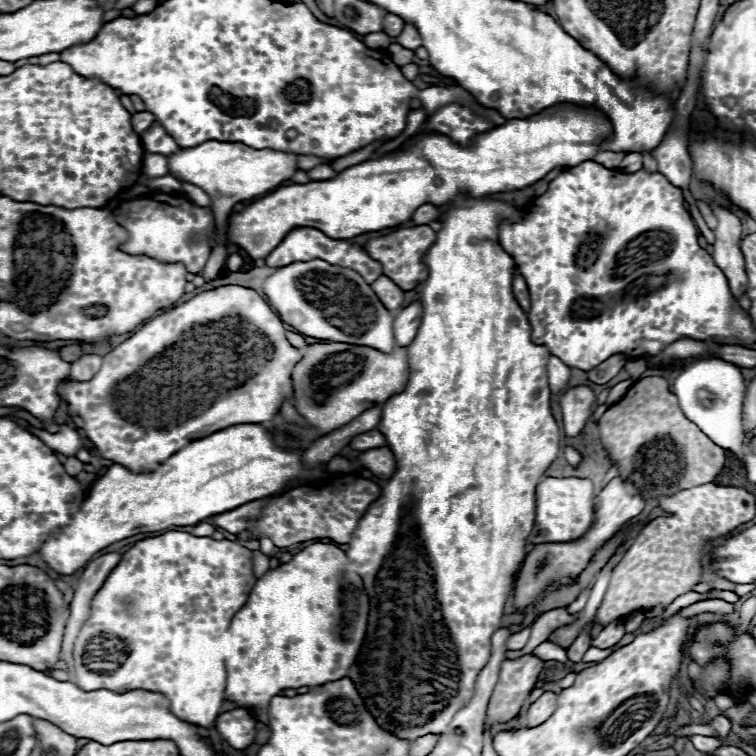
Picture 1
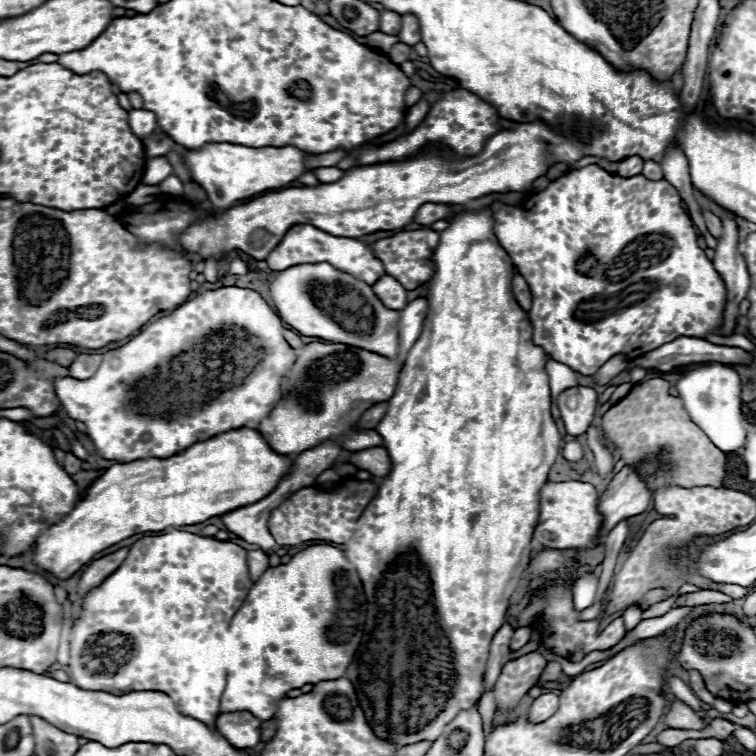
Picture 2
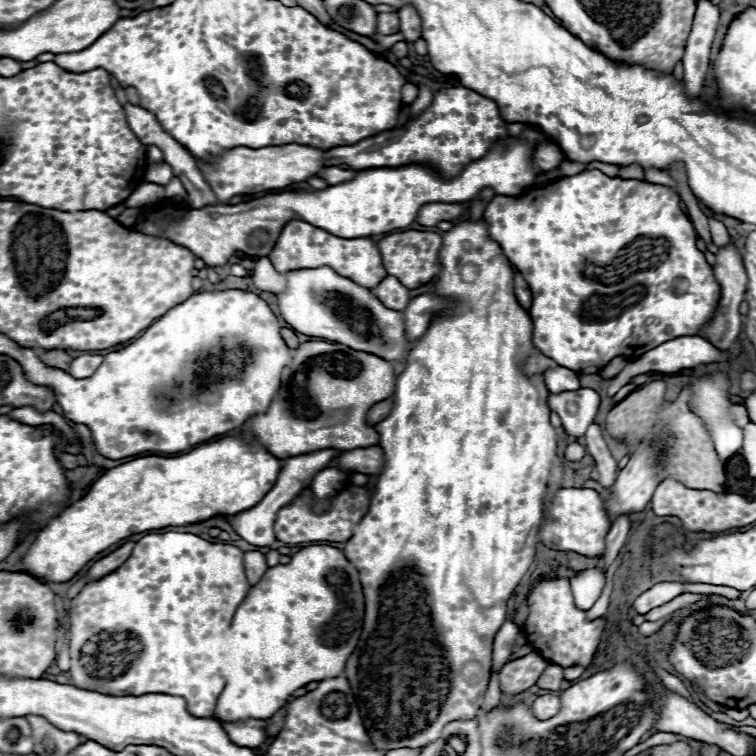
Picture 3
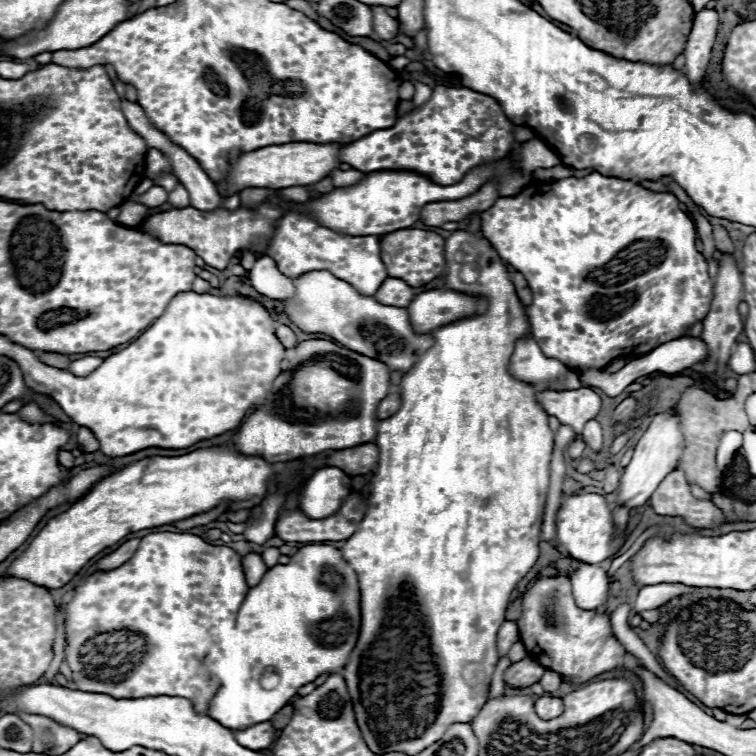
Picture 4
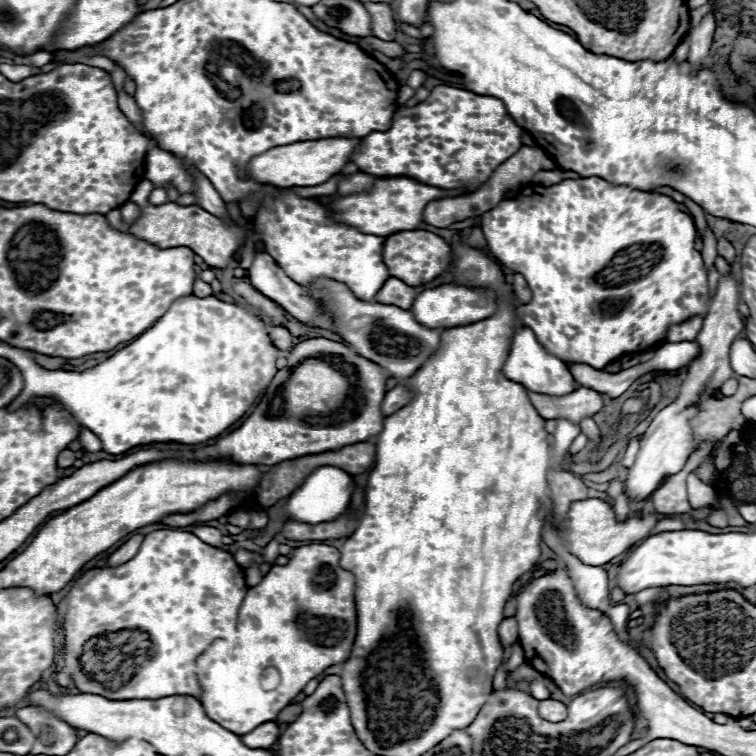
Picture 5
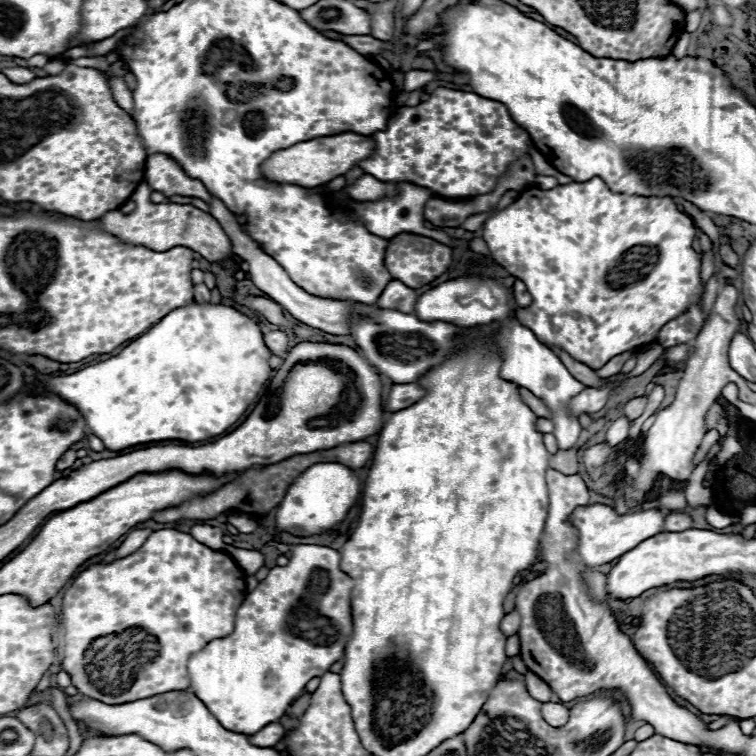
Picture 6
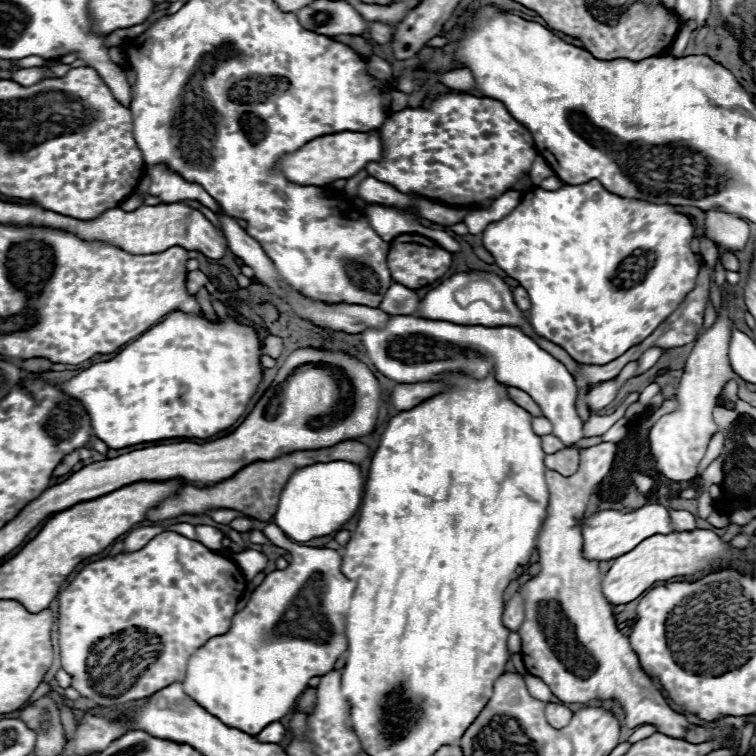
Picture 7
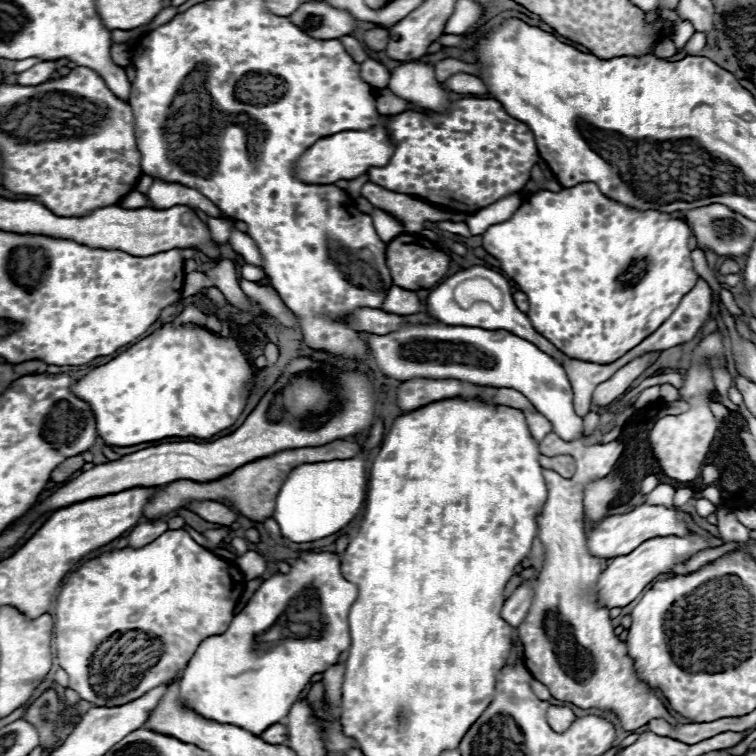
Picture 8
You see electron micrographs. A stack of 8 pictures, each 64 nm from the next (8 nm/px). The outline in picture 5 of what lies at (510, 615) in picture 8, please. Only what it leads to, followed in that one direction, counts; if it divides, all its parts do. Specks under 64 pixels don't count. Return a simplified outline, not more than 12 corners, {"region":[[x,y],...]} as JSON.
{"region":[[504,618],[498,636],[502,648],[518,640],[516,618]]}

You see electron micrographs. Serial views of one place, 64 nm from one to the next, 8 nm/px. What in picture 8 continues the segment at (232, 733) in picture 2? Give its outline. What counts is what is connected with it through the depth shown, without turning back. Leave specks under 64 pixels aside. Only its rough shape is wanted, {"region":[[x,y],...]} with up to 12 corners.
{"region":[[272,724],[260,734],[268,744],[284,744],[288,740],[286,726]]}

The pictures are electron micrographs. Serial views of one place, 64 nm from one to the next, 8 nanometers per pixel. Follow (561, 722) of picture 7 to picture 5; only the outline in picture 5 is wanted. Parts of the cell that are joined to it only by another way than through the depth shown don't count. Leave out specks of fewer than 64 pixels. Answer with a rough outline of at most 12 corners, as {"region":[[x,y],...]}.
{"region":[[540,700],[538,714],[558,722],[566,718],[566,706],[558,700]]}

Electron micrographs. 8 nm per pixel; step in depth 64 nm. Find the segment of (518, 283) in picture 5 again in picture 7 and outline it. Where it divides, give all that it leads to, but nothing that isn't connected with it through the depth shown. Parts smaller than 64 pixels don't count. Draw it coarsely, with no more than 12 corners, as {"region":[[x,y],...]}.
{"region":[[522,286],[514,288],[514,302],[520,310],[530,308],[530,298]]}

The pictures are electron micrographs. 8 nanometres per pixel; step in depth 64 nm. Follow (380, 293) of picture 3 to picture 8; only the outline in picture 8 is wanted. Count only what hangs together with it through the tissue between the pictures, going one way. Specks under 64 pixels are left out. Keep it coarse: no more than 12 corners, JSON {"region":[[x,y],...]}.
{"region":[[392,286],[382,310],[400,316],[418,314],[414,292]]}

